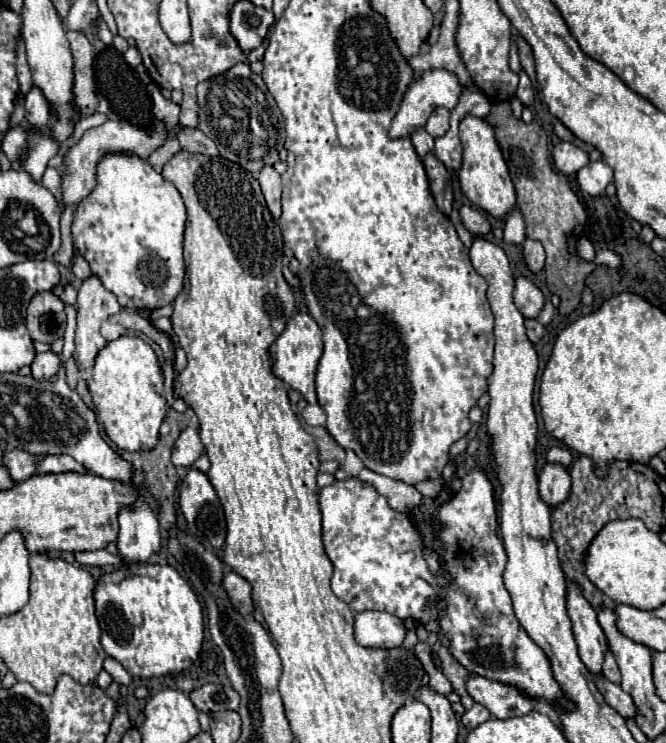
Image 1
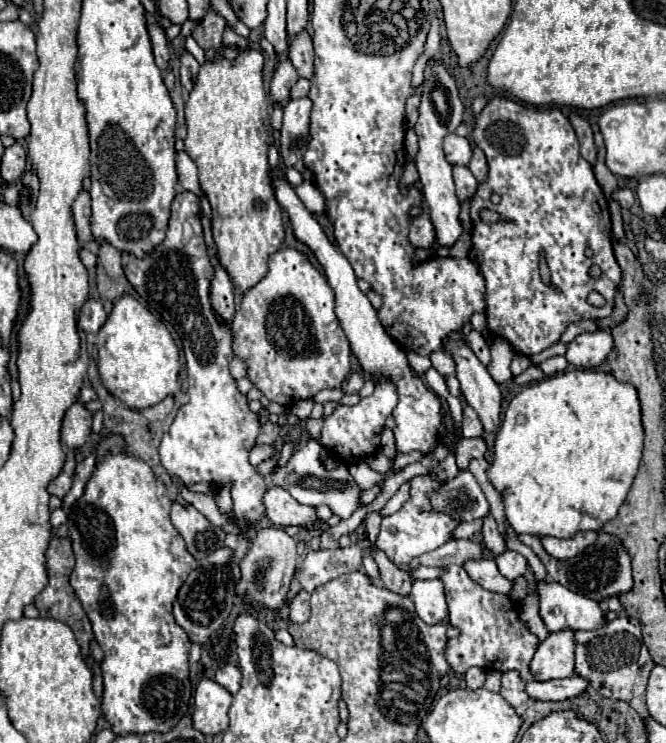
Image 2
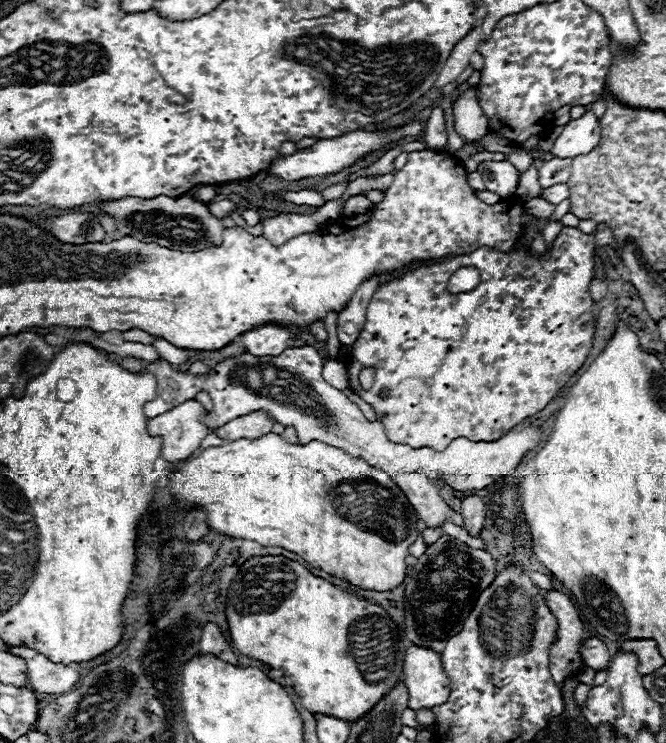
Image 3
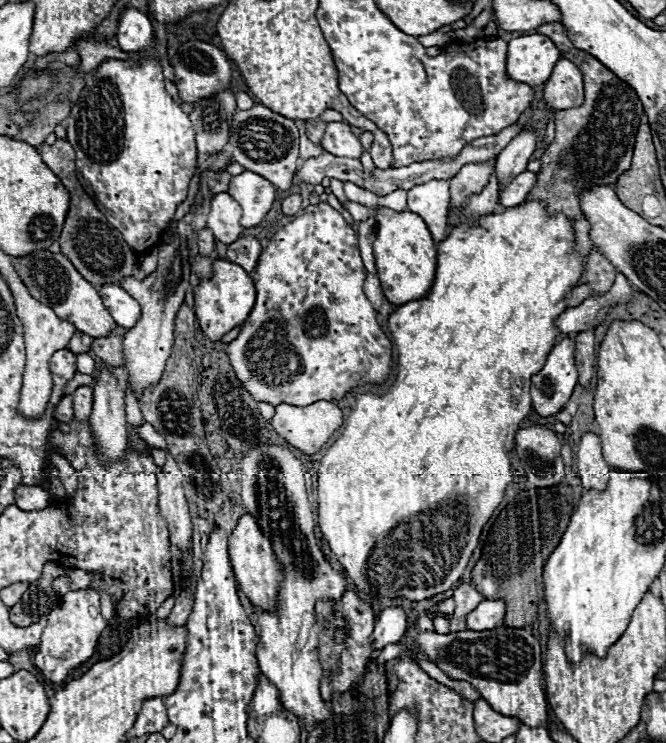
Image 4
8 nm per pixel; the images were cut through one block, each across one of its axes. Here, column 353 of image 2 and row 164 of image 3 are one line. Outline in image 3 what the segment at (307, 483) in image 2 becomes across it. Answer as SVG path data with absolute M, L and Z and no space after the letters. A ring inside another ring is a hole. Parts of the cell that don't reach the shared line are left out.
M484 160L484 162L488 164L488 178L486 178L488 190L498 196L514 196L520 178L520 172L514 168L514 164L508 160L502 162Z

